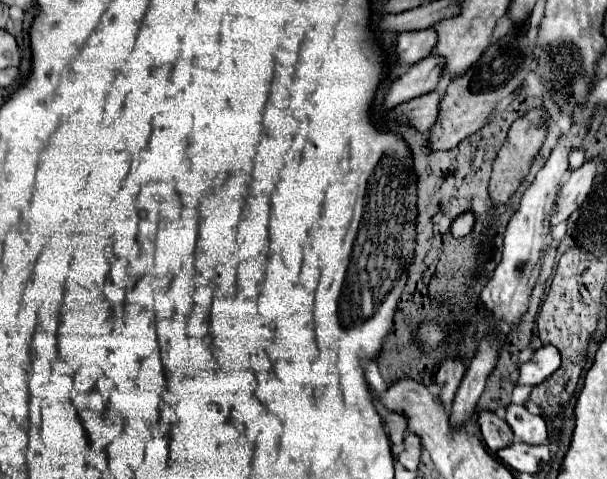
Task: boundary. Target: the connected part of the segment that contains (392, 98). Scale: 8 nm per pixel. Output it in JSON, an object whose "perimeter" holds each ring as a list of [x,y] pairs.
{"perimeter":[[[428,55],[426,59],[412,65],[412,69],[408,73],[404,73],[398,81],[392,83],[384,105],[388,109],[392,109],[400,103],[406,103],[408,99],[414,99],[414,97],[434,91],[442,81],[444,63],[446,63],[444,57]]]}

